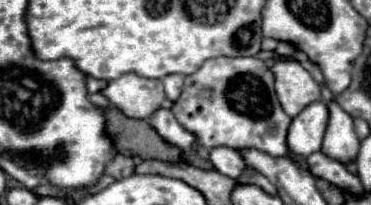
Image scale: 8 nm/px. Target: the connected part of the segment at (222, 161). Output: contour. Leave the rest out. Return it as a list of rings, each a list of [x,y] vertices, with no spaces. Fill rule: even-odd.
[[[217,147],[217,149],[211,149],[209,151],[209,161],[213,163],[213,167],[227,175],[227,177],[233,177],[237,179],[245,167],[245,161],[243,157],[235,151],[235,149],[229,149],[229,147]]]

